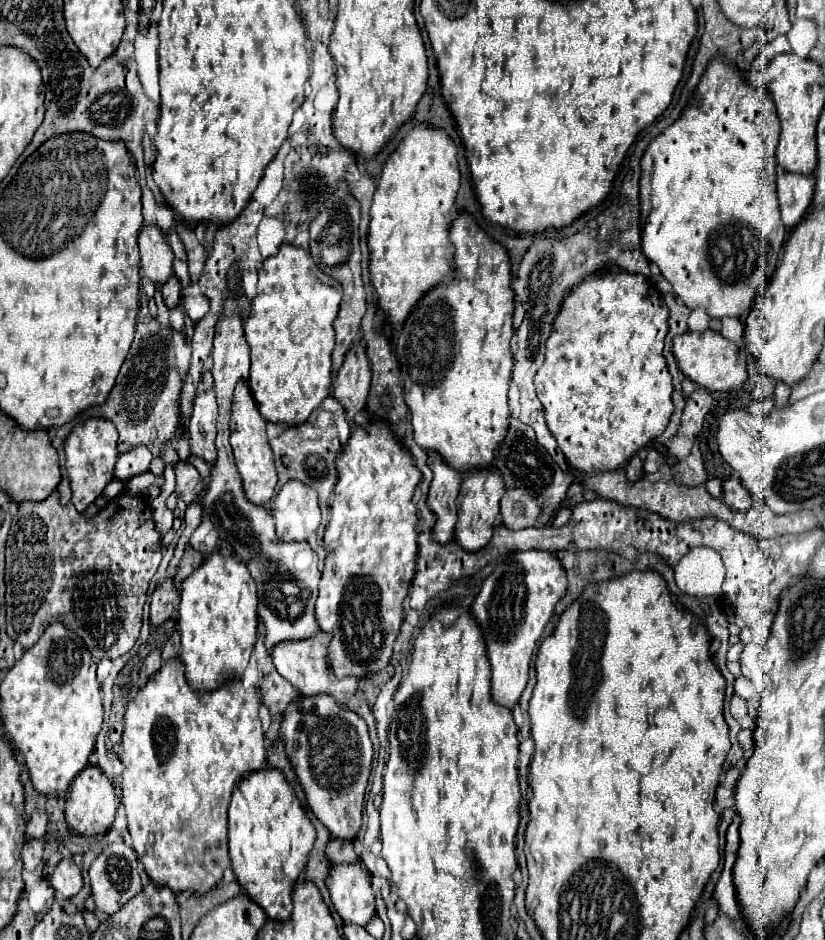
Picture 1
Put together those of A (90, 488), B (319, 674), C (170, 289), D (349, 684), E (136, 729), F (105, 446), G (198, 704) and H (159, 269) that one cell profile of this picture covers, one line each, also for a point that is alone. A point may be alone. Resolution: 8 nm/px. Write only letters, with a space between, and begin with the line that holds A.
A F
B D
C
E G
H

